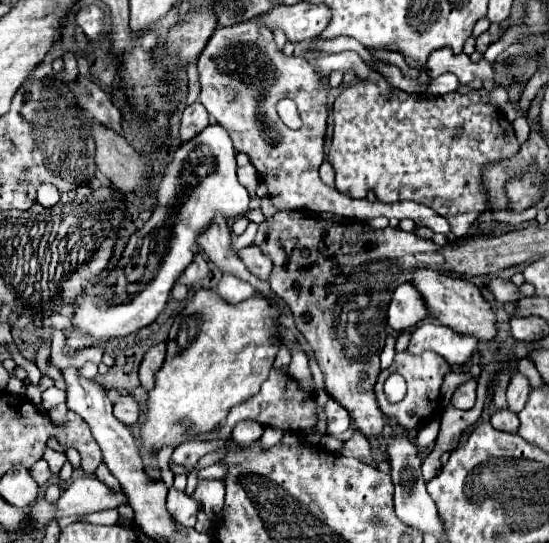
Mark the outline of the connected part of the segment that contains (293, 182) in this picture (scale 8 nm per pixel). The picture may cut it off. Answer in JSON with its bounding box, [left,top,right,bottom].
[197,19,449,235]

